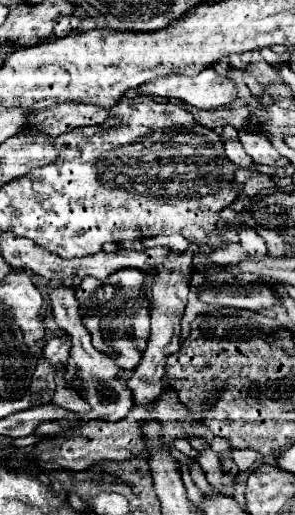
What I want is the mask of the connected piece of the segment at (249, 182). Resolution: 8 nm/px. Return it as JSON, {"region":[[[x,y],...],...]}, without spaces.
{"region":[[[237,170],[235,172],[235,182],[243,184],[243,192],[247,196],[255,196],[265,188],[273,188],[273,182],[271,182],[269,176],[257,174],[257,172],[251,172],[251,170]]]}

